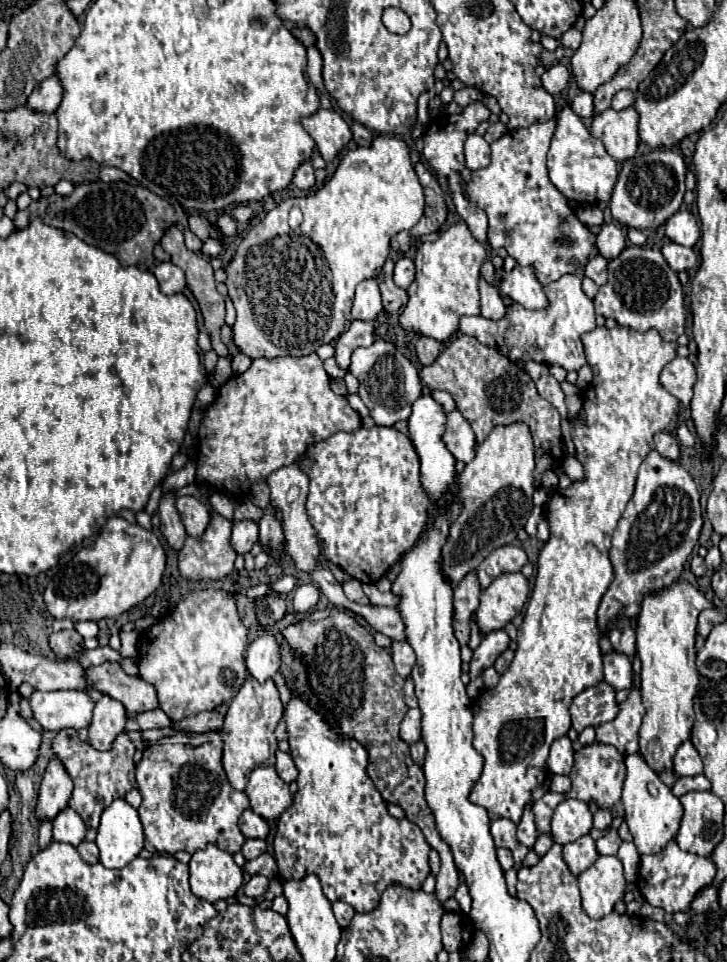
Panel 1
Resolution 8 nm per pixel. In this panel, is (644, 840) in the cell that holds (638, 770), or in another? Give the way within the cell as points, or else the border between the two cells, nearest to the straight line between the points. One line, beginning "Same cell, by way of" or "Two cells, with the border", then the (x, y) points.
Same cell, by way of (646, 826)

